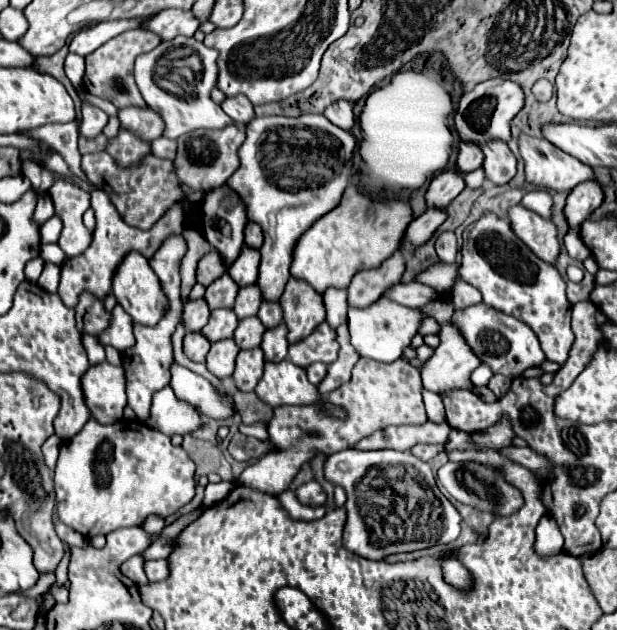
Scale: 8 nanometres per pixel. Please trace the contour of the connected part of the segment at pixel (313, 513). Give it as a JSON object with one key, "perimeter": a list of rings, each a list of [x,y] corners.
{"perimeter":[[[284,491],[280,495],[276,495],[276,499],[280,501],[282,509],[292,517],[292,519],[302,519],[302,521],[312,521],[312,519],[320,519],[326,513],[326,507],[306,507],[302,505],[296,495],[292,491]]]}

